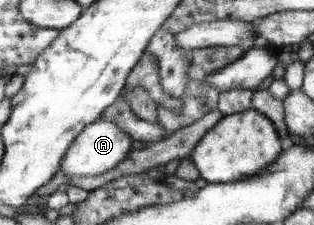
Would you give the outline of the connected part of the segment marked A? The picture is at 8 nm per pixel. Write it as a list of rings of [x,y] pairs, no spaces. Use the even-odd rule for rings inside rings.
[[[101,117],[78,134],[76,142],[72,144],[62,162],[62,172],[66,172],[69,180],[78,177],[95,177],[107,173],[120,161],[128,158],[132,152],[130,151],[132,141],[131,135],[128,135],[114,119]]]

